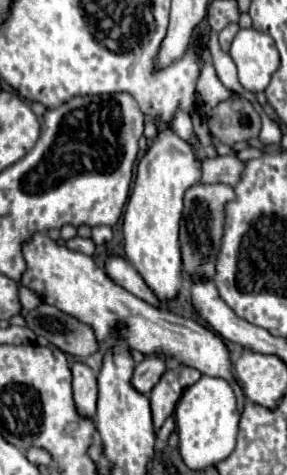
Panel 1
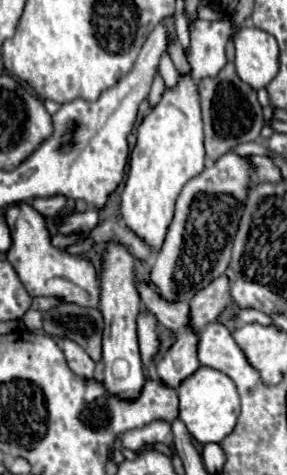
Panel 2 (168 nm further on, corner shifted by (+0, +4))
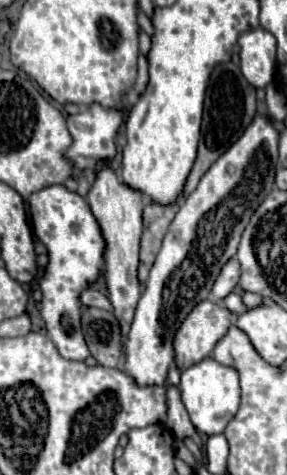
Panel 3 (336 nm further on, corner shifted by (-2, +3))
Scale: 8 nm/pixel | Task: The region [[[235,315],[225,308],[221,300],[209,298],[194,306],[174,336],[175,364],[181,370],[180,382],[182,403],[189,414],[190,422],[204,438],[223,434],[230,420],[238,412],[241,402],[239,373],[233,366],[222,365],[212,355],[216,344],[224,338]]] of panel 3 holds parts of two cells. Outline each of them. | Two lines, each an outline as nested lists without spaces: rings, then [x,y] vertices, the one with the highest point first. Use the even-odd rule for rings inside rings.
[[[209,298],[194,306],[174,336],[175,364],[183,370],[212,355],[216,344],[224,338],[230,326],[234,324],[235,315],[225,308],[221,300]]]
[[[213,355],[181,370],[180,382],[182,403],[189,414],[190,422],[204,438],[223,434],[230,420],[238,412],[241,402],[239,373],[233,366],[222,365]]]

